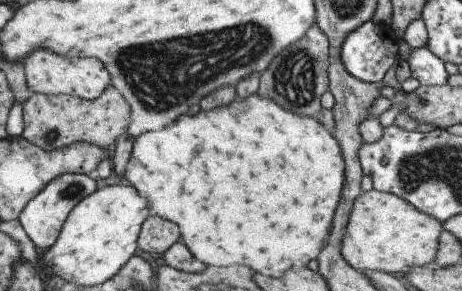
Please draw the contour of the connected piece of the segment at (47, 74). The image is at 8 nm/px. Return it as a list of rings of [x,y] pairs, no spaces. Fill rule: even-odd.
[[[34,50],[29,53],[24,60],[23,74],[26,85],[34,94],[44,94],[49,96],[76,96],[82,100],[95,100],[108,85],[108,73],[104,65],[100,65],[98,59],[90,58],[63,58],[58,54],[46,50]]]

